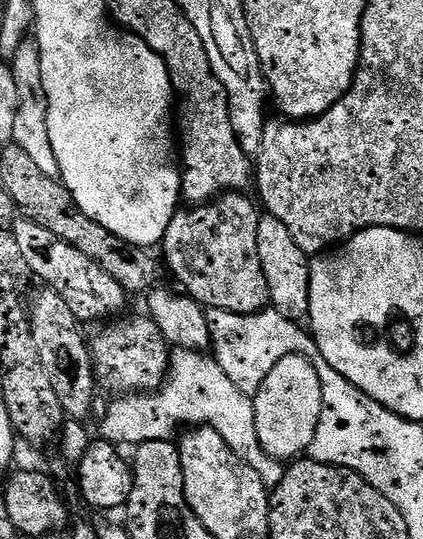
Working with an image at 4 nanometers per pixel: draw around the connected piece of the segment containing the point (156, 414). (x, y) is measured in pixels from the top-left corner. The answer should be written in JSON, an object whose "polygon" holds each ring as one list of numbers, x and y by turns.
{"polygon":[[177,347,171,352,168,361,168,378,165,379,164,385,159,391,120,395,113,399,116,400,109,405,108,412,105,413,104,420,100,423,99,432,109,443,139,445,150,441,171,440,172,434,176,430,178,430,177,432,181,430,180,423,188,423,184,425,192,427,213,427,226,441,226,445,230,445,230,449,234,453,238,453,238,457,242,457,242,461,246,461,246,465,250,465,250,469,254,469,254,473,258,473,258,477,262,477,262,481,269,489,277,487,282,481,286,470,285,464,264,448,264,442,258,433,256,410,252,399,246,393,242,393,242,389,238,389,238,385,234,385,234,381,230,381,230,377,226,377,222,365,218,365,211,354]]}

